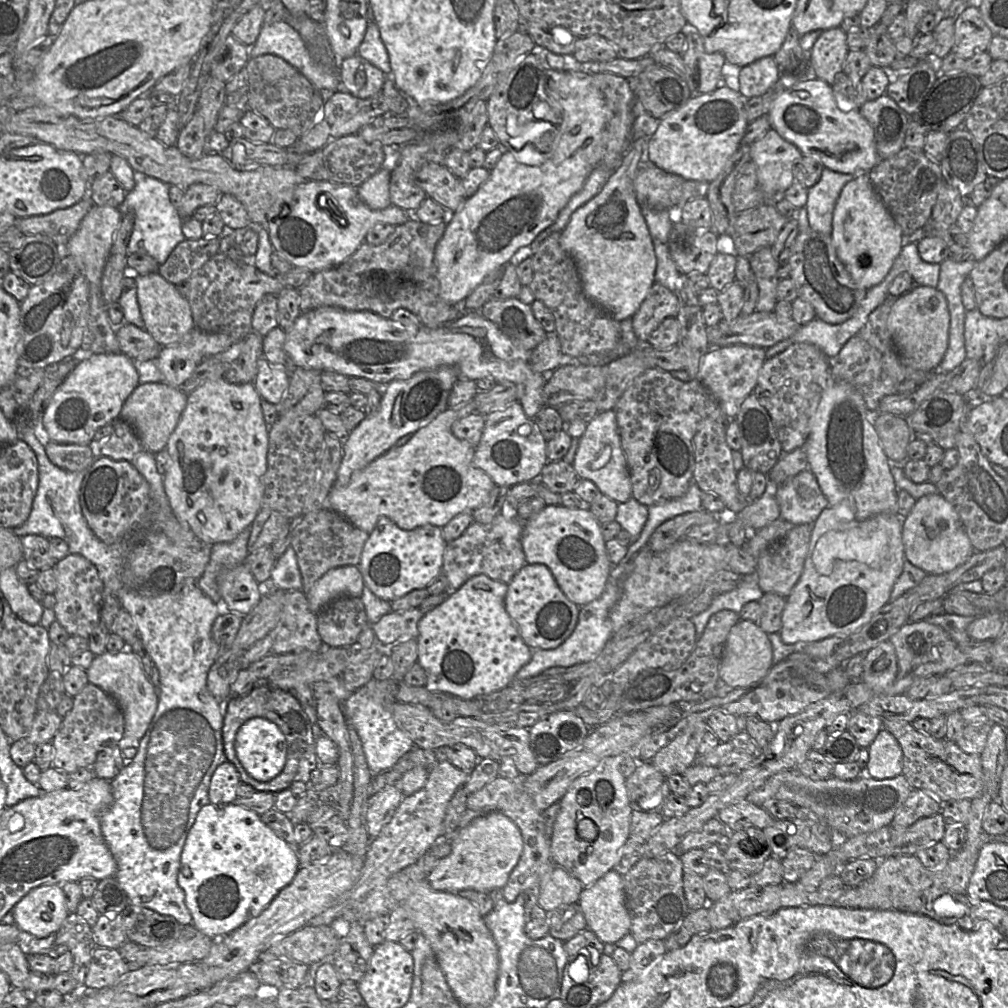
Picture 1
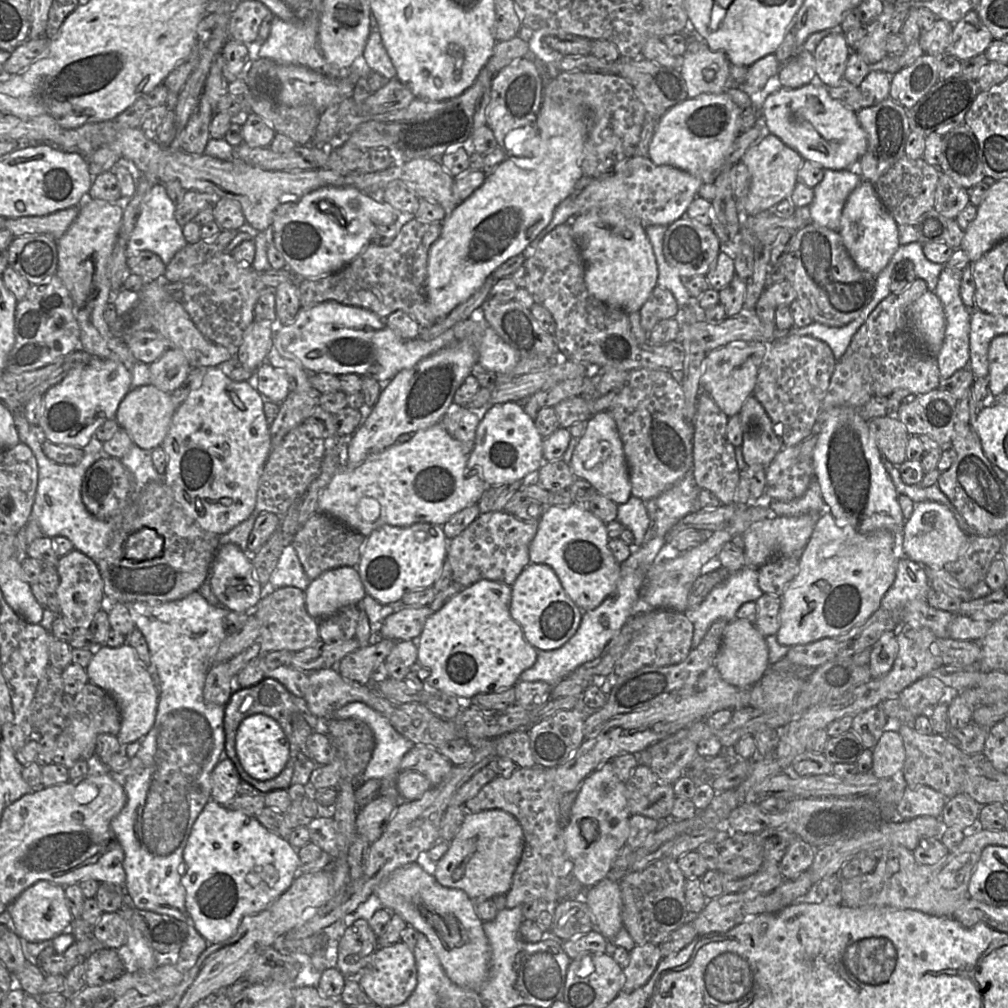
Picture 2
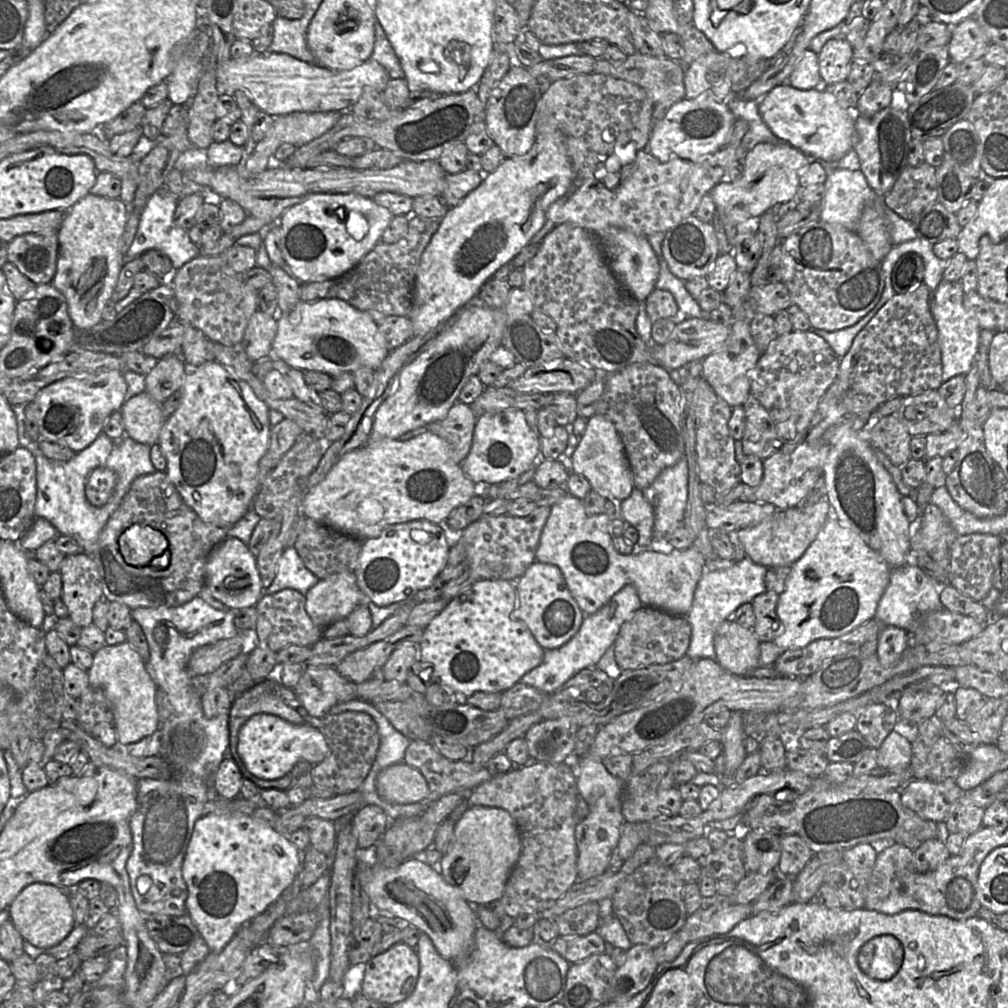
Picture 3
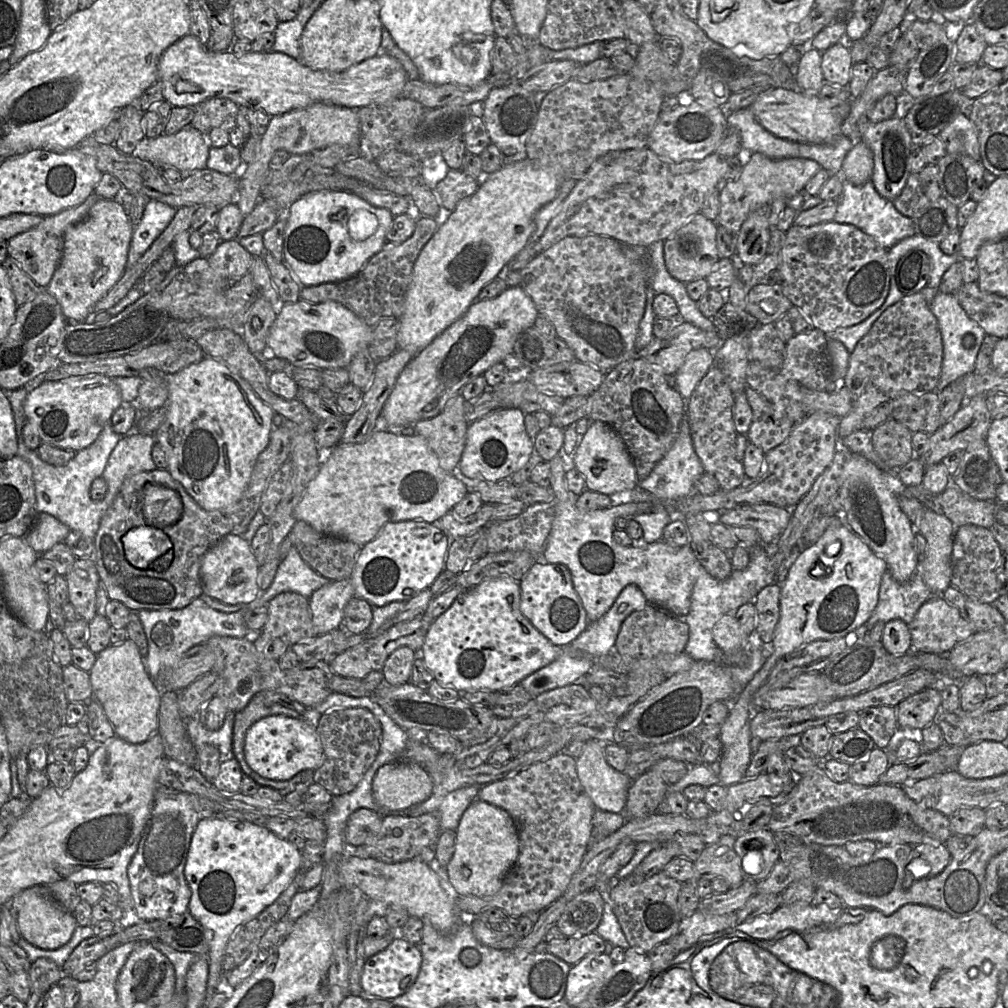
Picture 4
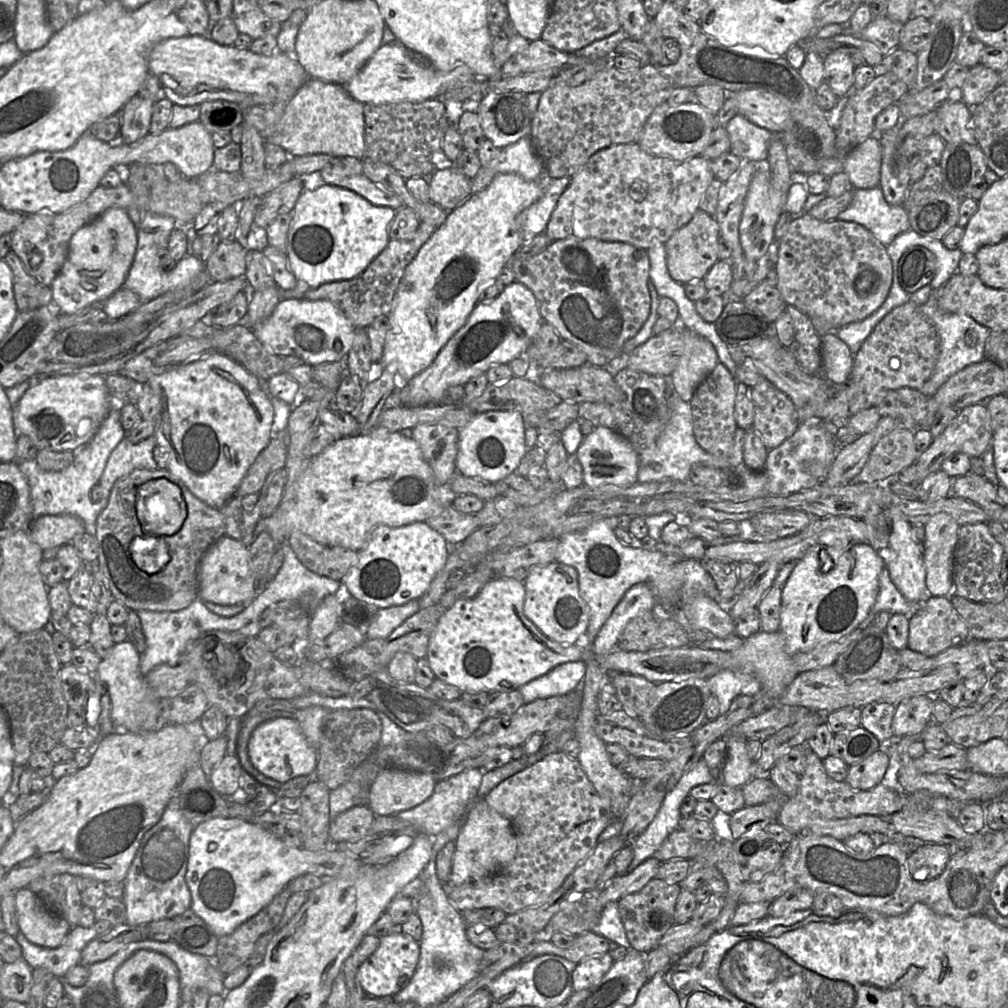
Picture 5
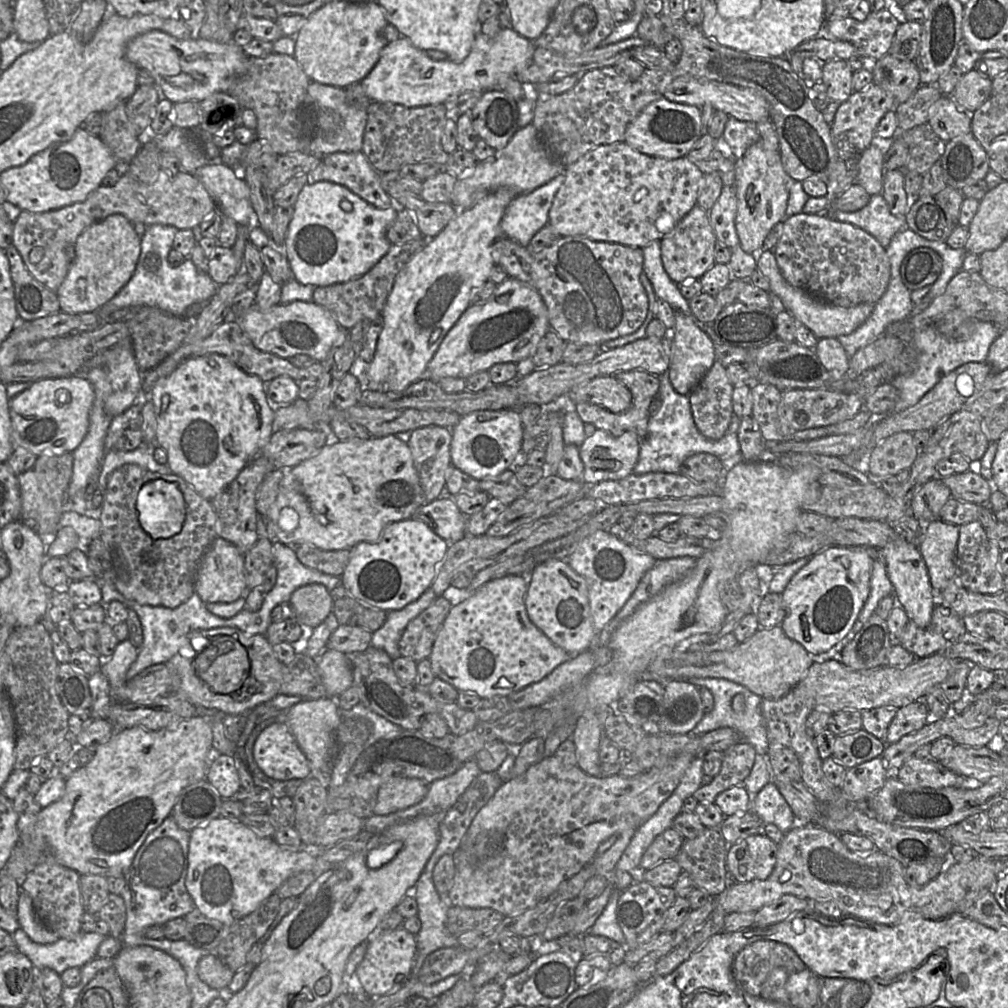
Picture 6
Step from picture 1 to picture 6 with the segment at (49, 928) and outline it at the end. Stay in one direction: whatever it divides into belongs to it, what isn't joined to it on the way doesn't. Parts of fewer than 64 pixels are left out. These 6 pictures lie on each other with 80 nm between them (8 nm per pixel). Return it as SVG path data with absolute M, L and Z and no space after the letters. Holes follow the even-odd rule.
M24 891L19 893L16 917L19 928L24 930L33 942L51 944L58 941L58 935L40 921L34 910L31 897Z

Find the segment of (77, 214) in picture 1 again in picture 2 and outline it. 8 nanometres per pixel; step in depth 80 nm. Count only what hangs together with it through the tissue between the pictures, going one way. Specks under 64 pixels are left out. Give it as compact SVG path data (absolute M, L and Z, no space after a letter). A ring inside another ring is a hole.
M72 206L43 216L24 216L5 220L5 228L14 237L42 234L58 241L76 219L79 206Z

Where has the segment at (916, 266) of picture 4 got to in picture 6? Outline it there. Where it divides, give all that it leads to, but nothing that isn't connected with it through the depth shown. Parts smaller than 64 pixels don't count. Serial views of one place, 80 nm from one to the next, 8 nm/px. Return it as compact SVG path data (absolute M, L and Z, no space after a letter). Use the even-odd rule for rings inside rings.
M920 247L912 250L904 258L900 275L903 284L915 291L933 285L942 271L942 259L934 250Z

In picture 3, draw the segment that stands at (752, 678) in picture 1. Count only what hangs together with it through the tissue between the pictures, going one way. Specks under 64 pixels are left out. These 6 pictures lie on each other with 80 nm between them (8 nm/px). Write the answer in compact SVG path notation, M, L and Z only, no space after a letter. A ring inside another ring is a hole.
M729 618L714 635L716 661L729 672L747 676L760 665L760 641L752 629Z

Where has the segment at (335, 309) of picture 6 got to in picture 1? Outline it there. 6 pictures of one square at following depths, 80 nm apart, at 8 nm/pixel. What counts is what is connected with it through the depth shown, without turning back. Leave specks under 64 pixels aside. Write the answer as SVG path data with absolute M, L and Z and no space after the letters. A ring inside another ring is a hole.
M412 216L408 221L395 226L394 231L380 245L362 243L356 252L342 264L314 272L300 287L301 313L320 307L336 307L347 311L371 311L389 319L399 308L405 308L415 314L425 327L436 329L456 320L464 312L462 305L447 303L440 294L440 285L434 263L435 248L444 235L447 223L438 221L423 223Z

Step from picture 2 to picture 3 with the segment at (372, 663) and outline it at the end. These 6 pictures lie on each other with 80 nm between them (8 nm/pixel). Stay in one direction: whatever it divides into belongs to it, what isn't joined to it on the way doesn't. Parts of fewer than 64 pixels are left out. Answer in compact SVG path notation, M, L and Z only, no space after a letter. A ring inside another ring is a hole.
M404 625L381 641L370 644L345 656L336 666L338 673L354 683L370 679L376 667L382 667L391 653L402 643L418 643L420 646L424 628Z

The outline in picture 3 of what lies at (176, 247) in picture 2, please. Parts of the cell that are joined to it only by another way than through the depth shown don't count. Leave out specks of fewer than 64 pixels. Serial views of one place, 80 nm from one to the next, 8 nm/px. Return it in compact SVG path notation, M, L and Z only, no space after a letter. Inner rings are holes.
M165 187L158 189L148 198L141 211L134 238L125 254L125 260L134 260L147 250L159 250L169 257L173 271L176 271L188 261L200 256L200 248L191 242L188 231L174 223L177 201Z

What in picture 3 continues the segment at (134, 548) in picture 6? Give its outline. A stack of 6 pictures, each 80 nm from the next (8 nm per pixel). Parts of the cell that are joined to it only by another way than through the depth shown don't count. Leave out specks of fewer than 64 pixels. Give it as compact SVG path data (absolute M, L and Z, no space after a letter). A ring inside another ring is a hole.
M155 471L141 475L133 480L129 491L123 497L119 507L108 519L99 534L95 549L90 554L97 565L102 583L103 599L116 601L128 606L131 610L138 607L175 607L183 605L196 597L205 585L205 565L212 550L226 537L230 527L220 527L205 523L196 512L187 506L180 494L169 480L166 471ZM132 524L146 524L161 531L169 543L170 562L164 569L151 566L136 567L128 564L119 549L121 534Z

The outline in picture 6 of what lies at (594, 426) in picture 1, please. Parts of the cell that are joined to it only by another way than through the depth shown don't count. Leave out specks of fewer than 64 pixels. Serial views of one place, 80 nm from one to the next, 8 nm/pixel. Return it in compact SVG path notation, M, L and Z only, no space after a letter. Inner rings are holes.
M596 429L579 447L584 464L582 480L596 484L625 478L633 473L639 452L640 438L635 432L613 435L604 429Z

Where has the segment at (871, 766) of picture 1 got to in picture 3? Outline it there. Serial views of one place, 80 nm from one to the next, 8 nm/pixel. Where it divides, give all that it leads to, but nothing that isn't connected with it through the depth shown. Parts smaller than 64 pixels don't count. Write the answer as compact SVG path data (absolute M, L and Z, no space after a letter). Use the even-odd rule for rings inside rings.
M892 731L878 750L879 768L904 769L909 767L912 758L912 745L901 734Z

